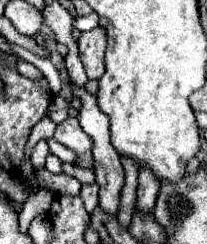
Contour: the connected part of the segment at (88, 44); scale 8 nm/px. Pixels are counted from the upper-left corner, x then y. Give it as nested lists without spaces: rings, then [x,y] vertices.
[[[97,27],[93,31],[81,33],[77,43],[79,43],[79,59],[87,71],[87,77],[89,79],[101,79],[101,75],[105,73],[103,55],[105,55],[107,33],[101,27]]]

